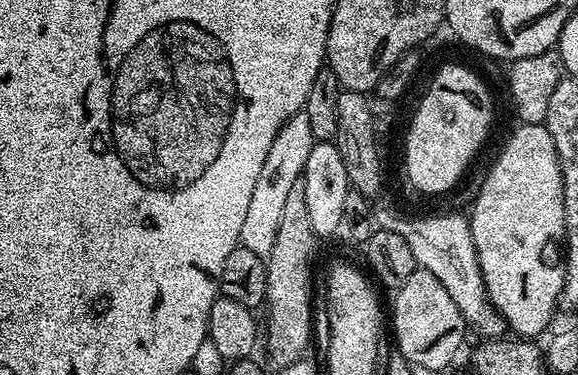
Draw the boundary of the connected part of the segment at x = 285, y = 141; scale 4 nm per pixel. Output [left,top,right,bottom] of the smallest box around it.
[241,110,316,257]

